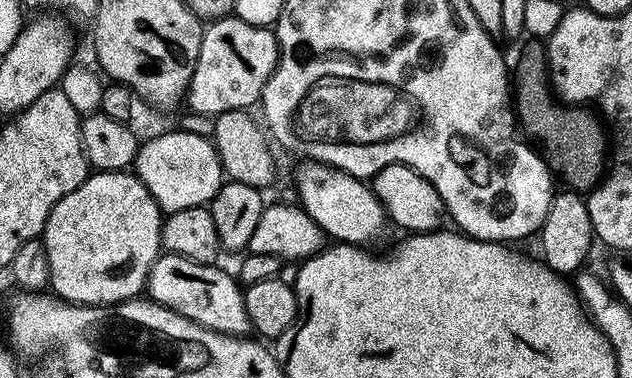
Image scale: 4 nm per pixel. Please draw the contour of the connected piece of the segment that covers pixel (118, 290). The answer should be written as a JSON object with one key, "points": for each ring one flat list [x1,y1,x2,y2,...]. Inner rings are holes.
{"points":[[128,170,97,171,90,174,75,190,67,193,67,197,58,201,45,222,43,242,47,249,52,294,67,304,86,303,90,309,138,298,146,290,149,271,163,251,162,222,161,206,155,197,151,197,147,185,143,185,136,174]]}

